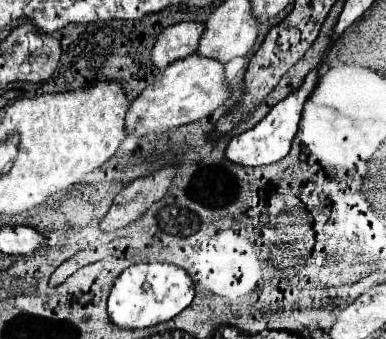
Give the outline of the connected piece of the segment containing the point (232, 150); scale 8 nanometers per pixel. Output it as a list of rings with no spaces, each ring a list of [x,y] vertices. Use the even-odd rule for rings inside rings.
[[[327,55],[321,57],[321,61],[307,73],[307,77],[303,79],[303,83],[299,87],[295,87],[285,99],[281,99],[277,105],[271,107],[271,111],[265,115],[265,119],[261,119],[253,129],[245,131],[243,135],[235,135],[227,147],[227,159],[231,159],[233,163],[245,165],[245,167],[261,167],[261,165],[271,165],[277,163],[279,159],[283,159],[289,149],[291,149],[291,141],[297,133],[297,125],[301,119],[301,109],[303,103],[309,99],[309,95],[315,91],[317,85],[317,77],[319,77],[319,67],[323,65]]]

